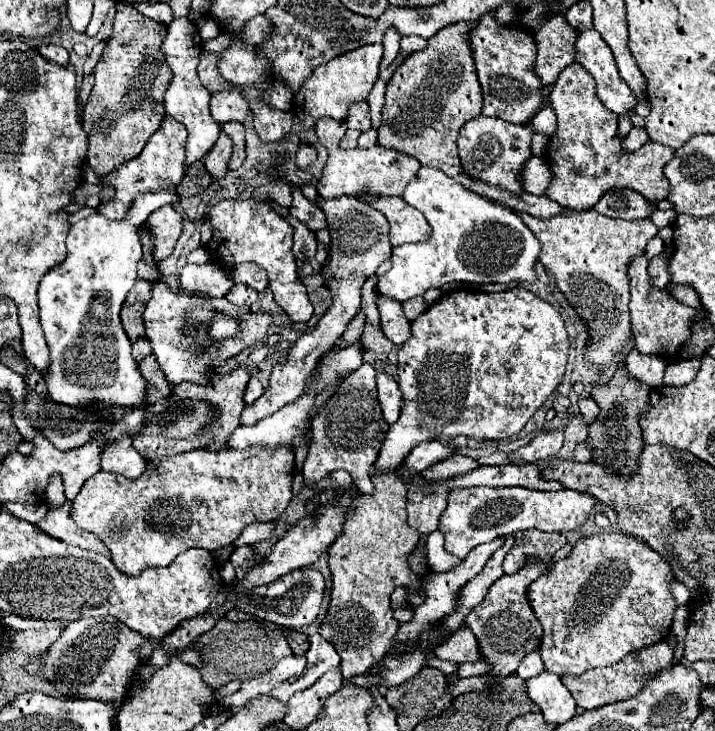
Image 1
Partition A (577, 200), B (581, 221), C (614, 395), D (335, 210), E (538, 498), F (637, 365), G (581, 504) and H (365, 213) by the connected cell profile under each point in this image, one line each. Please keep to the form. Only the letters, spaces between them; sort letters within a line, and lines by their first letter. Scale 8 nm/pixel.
A
B
C
D H
E G
F

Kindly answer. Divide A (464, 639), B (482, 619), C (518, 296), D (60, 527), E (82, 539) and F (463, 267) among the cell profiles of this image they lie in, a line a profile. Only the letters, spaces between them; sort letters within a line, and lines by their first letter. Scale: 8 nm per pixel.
A
B
C
D E
F

